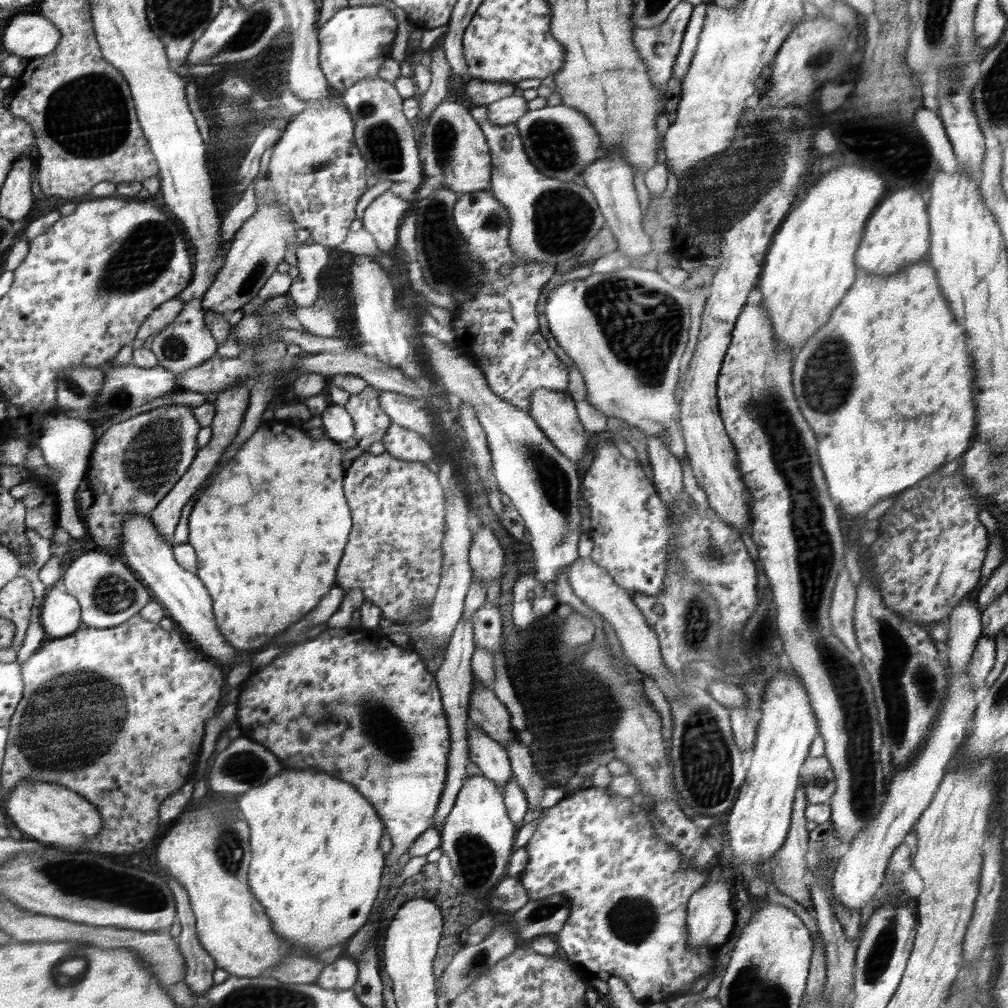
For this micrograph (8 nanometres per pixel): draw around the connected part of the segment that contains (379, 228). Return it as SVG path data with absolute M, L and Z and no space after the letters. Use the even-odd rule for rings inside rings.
M389 190L380 194L362 214L363 228L372 234L380 252L389 251L396 244L398 226L409 214L410 202Z

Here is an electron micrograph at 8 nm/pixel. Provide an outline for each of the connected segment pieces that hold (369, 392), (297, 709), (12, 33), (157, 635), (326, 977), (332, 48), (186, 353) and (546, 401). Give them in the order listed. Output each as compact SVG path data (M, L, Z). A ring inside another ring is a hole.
M368 385L358 394L350 394L343 407L350 413L355 426L353 436L346 442L354 448L368 450L371 444L381 441L392 425L390 417L380 408L381 391Z
M348 626L348 627L328 627L322 634L316 638L304 640L292 648L286 649L278 655L270 666L265 666L256 671L254 676L250 676L242 684L242 692L236 692L236 696L240 694L240 698L234 696L234 700L238 700L240 704L240 730L242 736L265 746L270 752L273 752L280 761L284 769L315 769L324 770L324 772L332 772L334 776L340 776L340 780L348 780L348 784L354 784L356 788L360 788L360 792L368 796L368 800L372 800L372 804L376 804L376 808L380 808L379 816L384 816L384 824L386 824L386 833L393 840L393 847L389 851L389 865L391 866L391 883L397 877L399 870L410 860L408 849L410 845L422 832L434 826L434 820L438 812L440 800L442 800L443 792L446 788L448 779L448 762L451 752L451 733L449 727L448 716L444 716L446 710L442 710L442 700L438 692L439 684L436 684L434 676L426 670L425 662L420 662L418 654L412 654L412 648L408 652L404 652L402 647L394 645L388 635L380 633L376 628L368 628L364 626Z
M38 12L11 19L2 40L10 54L32 59L51 55L62 44L63 32Z
M136 615L134 619L119 627L107 629L83 627L70 635L56 642L46 644L33 657L24 664L25 683L27 690L23 703L20 704L11 722L11 739L7 750L7 758L4 765L4 802L9 802L11 794L20 783L25 780L44 780L52 784L62 784L79 792L92 800L104 812L103 819L106 830L100 833L100 838L96 838L90 846L92 850L100 852L138 852L148 848L160 830L160 808L162 804L176 794L180 788L184 788L193 777L197 764L202 759L202 746L206 740L206 726L208 720L216 716L220 700L224 696L224 684L226 684L226 674L224 668L216 662L212 662L206 652L186 638L182 630L178 627L172 631L162 628L158 622L146 620L143 616Z
M337 958L337 960L322 970L315 983L322 985L324 989L344 990L351 989L357 981L359 969L356 960L348 958Z
M356 6L338 10L317 31L319 67L324 73L330 91L344 93L355 83L378 76L379 69L390 58L392 42L396 38L394 14L384 6Z
M195 298L187 303L184 312L162 334L156 336L151 349L159 356L160 365L175 373L198 368L218 356L219 341L207 324L207 311L203 307L203 298Z
M548 389L536 390L532 394L532 406L530 408L531 419L534 419L539 428L555 444L563 456L575 463L580 461L586 450L586 430L584 430L577 415L574 399L567 392L558 392Z

